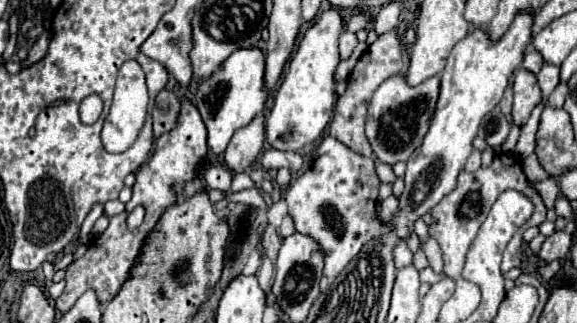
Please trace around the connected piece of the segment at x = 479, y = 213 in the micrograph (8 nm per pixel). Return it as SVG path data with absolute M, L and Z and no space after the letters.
M500 153L494 157L492 165L486 169L478 169L474 173L468 171L460 171L458 175L458 185L454 191L450 191L434 209L432 209L432 225L428 227L430 237L434 237L442 249L442 259L444 259L444 275L448 275L450 279L458 281L460 273L462 273L462 265L464 265L464 257L468 247L474 241L474 235L478 233L480 225L486 219L486 213L490 211L492 203L498 199L498 195L506 189L514 189L520 191L522 195L526 195L532 203L534 203L534 213L532 217L518 229L518 235L512 237L512 241L508 243L506 251L504 251L504 261L502 261L502 273L508 273L512 267L518 267L522 261L522 233L532 227L532 225L540 225L546 219L546 207L540 199L540 195L534 191L534 187L530 185L530 181L526 179L524 171L522 171L522 161L516 155L508 155L508 153Z

